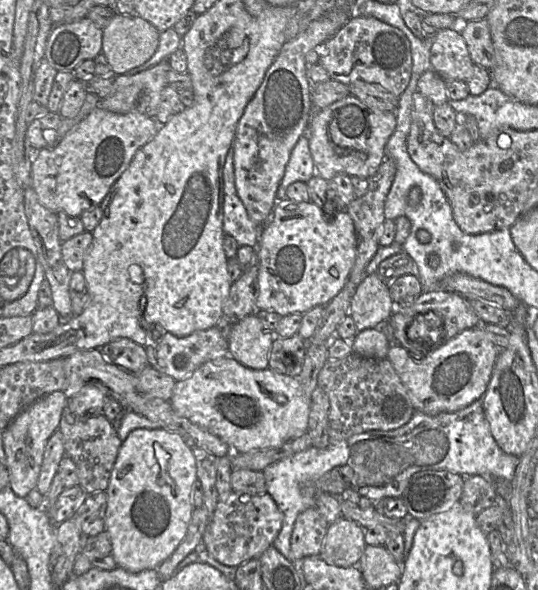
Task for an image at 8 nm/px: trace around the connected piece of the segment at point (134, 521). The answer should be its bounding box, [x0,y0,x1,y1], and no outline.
[105,428,197,572]

